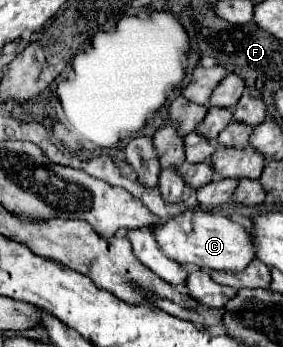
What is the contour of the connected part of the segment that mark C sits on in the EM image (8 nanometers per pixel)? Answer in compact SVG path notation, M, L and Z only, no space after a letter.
M194 208L190 212L184 212L182 216L170 218L166 224L160 224L152 232L162 252L166 252L170 260L176 260L180 264L194 264L202 270L242 272L254 260L252 234L220 212L202 212Z

